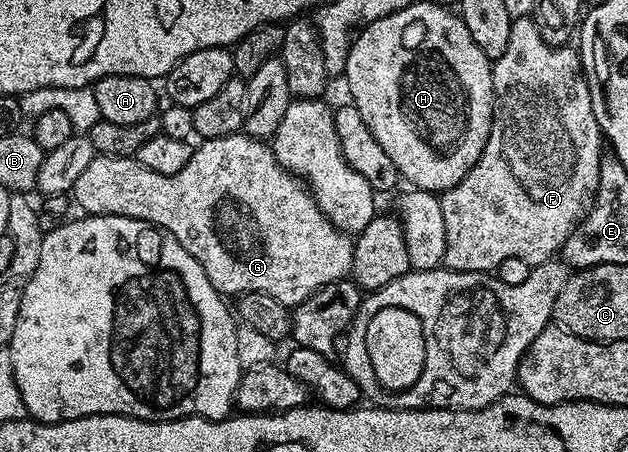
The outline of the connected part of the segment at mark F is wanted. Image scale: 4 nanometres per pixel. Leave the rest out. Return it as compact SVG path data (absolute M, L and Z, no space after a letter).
M516 17L511 23L509 32L509 45L505 53L494 59L491 67L493 76L493 92L495 93L495 111L493 112L493 124L489 132L489 140L473 168L465 175L456 186L442 191L439 203L441 212L445 212L445 232L447 233L447 247L443 257L443 266L448 270L460 270L461 272L493 272L501 264L501 260L516 258L525 260L530 266L540 266L542 262L552 261L562 251L565 240L576 226L579 225L584 214L589 209L595 186L599 182L599 169L605 157L605 139L603 132L597 124L597 116L593 116L593 100L589 92L589 84L583 75L583 62L579 59L578 49L574 45L550 46L541 36L534 17Z

